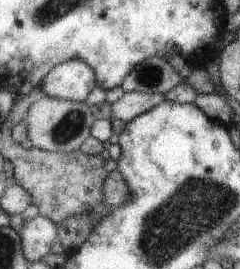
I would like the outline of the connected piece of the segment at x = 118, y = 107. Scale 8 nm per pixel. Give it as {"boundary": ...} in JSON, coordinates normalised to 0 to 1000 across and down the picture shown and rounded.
{"boundary":[[[525,342],[463,398],[467,442],[504,442],[517,457],[546,454],[596,420],[642,405],[692,375],[683,349],[621,349],[608,342]]]}

